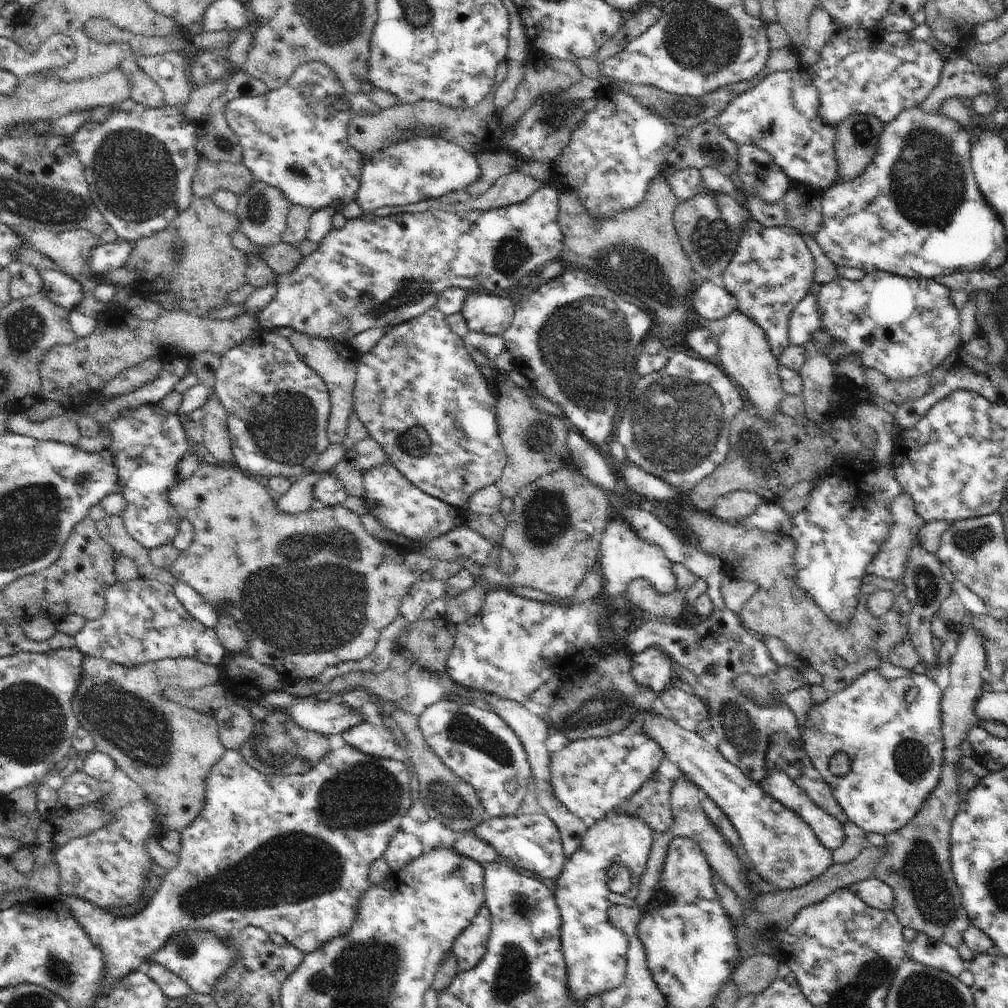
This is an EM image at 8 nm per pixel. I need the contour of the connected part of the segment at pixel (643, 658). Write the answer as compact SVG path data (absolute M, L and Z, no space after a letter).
M650 646L634 655L632 660L632 676L636 684L646 686L658 694L674 684L675 665L662 647Z

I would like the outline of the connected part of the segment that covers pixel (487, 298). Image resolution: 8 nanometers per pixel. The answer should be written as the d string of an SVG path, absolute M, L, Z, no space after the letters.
M483 292L469 294L460 314L469 331L490 336L502 336L515 315L516 304L508 298Z

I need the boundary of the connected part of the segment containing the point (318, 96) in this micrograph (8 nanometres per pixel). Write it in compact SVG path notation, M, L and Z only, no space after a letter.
M316 61L298 66L290 80L280 88L232 100L225 112L226 120L243 148L241 163L254 175L255 180L280 188L292 205L298 204L316 211L332 208L340 202L346 202L347 205L357 196L363 168L361 152L354 150L346 138L353 115L348 96L344 94L334 70L330 70L329 64Z

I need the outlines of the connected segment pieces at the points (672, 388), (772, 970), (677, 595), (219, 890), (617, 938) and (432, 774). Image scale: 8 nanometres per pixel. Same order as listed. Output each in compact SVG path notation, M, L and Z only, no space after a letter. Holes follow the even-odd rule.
M688 351L674 352L658 372L641 376L634 382L630 401L614 430L614 439L624 446L629 462L676 490L689 492L726 460L730 450L730 425L747 404L740 388L723 370Z
M757 955L742 962L733 972L738 997L760 994L776 980L779 960L773 956Z
M648 578L634 579L628 586L628 606L640 607L650 614L658 617L668 616L674 620L687 609L684 596L686 591L681 590L662 596L656 592L655 586Z
M348 745L329 751L316 766L312 767L312 770L304 774L298 773L288 776L260 774L244 760L239 750L226 749L224 756L212 766L206 777L206 784L204 784L205 807L200 810L200 814L198 814L198 818L193 824L180 833L182 848L180 848L179 863L163 876L159 890L148 901L144 909L130 916L127 913L116 913L112 910L106 910L106 908L100 908L100 906L92 906L84 898L66 896L66 894L57 896L63 901L64 906L70 910L70 914L80 924L80 928L88 933L88 938L92 940L92 944L95 944L96 948L104 954L104 984L102 984L102 990L100 990L98 1003L106 1000L111 990L122 978L126 978L132 972L145 970L150 964L148 958L152 958L152 954L162 950L166 946L166 942L172 938L172 934L178 934L182 930L223 935L252 925L264 929L267 933L280 934L280 936L286 938L288 944L296 946L304 954L316 952L316 950L320 950L320 946L324 946L332 938L340 938L340 936L348 934L348 930L356 922L356 916L358 916L358 910L360 910L360 898L370 888L371 882L368 878L370 868L372 868L374 861L386 852L386 840L390 840L396 832L401 830L401 818L408 814L408 810L412 806L409 782L410 776L403 761L368 756L368 754L364 754Z
M621 809L611 812L596 821L595 824L588 829L588 832L582 839L580 848L567 859L564 870L556 881L556 889L554 891L559 913L562 919L561 924L561 946L564 952L564 962L568 968L568 990L572 994L572 998L576 998L578 1004L585 1004L586 1000L591 996L599 996L616 986L620 986L620 982L624 980L627 968L627 954L629 950L628 936L618 930L609 919L608 908L612 904L624 904L627 906L637 906L636 894L640 890L640 881L644 874L652 843L655 841L656 835L650 826L638 816L628 816ZM612 864L624 864L630 870L631 884L629 890L623 893L614 893L608 888L608 868Z
M393 707L391 723L398 726L406 736L410 760L413 762L419 780L418 794L430 819L438 820L454 832L468 833L474 830L486 819L484 808L480 806L480 798L476 796L474 787L454 774L428 746L419 727L419 717L406 712L401 707Z

